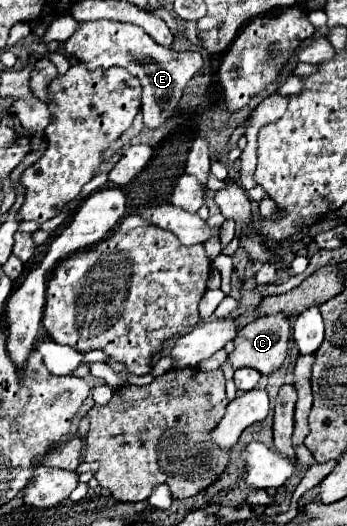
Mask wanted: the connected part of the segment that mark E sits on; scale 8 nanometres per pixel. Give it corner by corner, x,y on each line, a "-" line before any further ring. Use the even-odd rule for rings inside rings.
86,21
80,23
76,33
62,43
62,47
74,55
78,61
86,63
90,69
98,67
112,67
116,63
118,67
124,67
128,73
136,75
142,83
142,113
144,113
144,125
150,129
158,129
168,117
176,113
180,95
188,81
196,75
196,71
202,67
204,59
198,51
174,51
170,47
164,47
156,43
142,27
132,23
120,23
120,21

